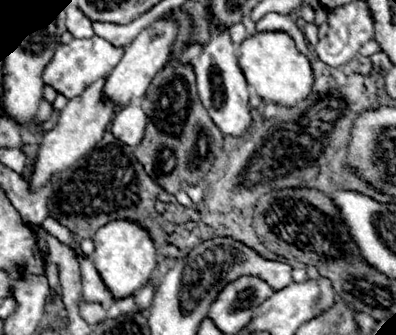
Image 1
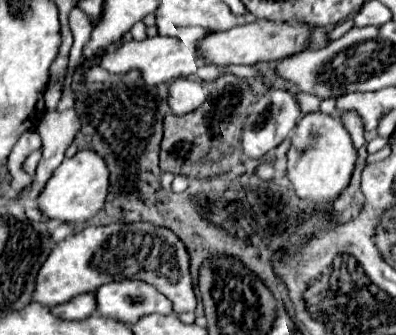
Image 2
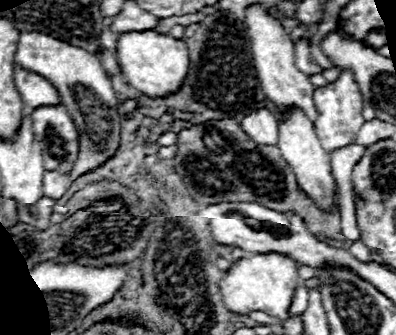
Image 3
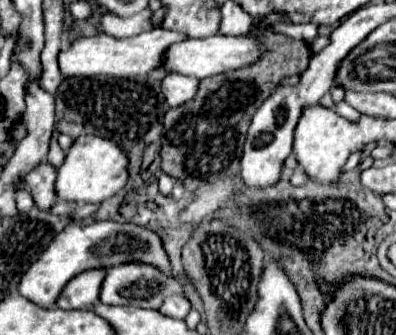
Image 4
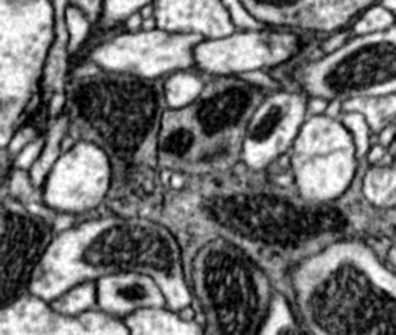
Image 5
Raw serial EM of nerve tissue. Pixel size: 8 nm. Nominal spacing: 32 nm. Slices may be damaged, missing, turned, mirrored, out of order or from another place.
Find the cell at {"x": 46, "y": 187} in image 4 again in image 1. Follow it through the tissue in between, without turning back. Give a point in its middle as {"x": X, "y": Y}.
{"x": 93, "y": 287}

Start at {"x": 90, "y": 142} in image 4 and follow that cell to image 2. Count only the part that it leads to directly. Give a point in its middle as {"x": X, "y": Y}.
{"x": 77, "y": 190}

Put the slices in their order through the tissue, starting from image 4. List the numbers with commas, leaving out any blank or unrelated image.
4, 3, 1, 5, 2

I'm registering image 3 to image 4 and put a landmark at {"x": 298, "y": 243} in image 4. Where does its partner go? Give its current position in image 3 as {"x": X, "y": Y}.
{"x": 162, "y": 286}

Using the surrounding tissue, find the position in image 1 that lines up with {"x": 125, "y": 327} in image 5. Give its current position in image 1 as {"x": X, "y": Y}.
{"x": 262, "y": 331}

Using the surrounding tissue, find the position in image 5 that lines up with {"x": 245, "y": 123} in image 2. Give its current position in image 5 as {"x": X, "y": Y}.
{"x": 248, "y": 129}

